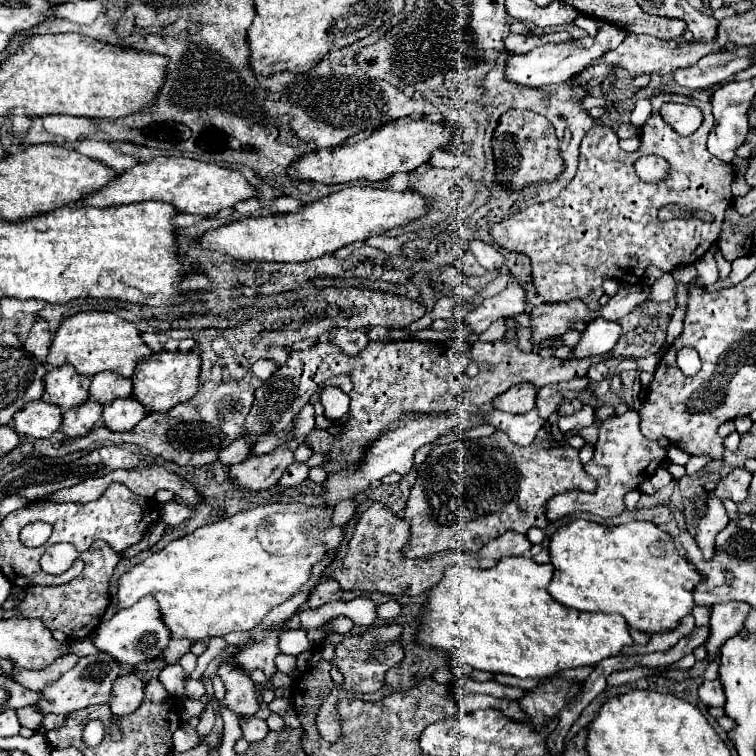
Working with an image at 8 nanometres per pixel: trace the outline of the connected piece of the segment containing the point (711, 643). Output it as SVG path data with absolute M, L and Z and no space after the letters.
M727 602L727 604L717 604L711 614L711 636L705 644L707 657L701 662L697 662L691 670L687 672L677 672L677 670L665 670L667 678L675 680L687 680L687 678L699 678L709 662L718 659L719 646L729 640L731 636L739 634L743 630L743 622L749 614L751 606L745 602Z

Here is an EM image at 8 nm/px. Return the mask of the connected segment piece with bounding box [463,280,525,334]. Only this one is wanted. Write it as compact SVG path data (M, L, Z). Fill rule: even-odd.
M513 280L507 284L505 290L501 290L497 296L483 300L477 308L473 308L463 324L473 332L473 334L481 334L483 330L487 330L491 326L491 322L499 320L499 318L507 318L507 316L515 316L525 312L525 292L523 288Z

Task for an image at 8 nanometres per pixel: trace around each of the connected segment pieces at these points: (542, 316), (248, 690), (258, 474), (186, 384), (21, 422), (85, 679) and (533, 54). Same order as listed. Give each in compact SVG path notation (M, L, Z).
M571 300L571 304L539 304L529 312L531 318L531 344L569 332L567 324L575 316L585 316L589 312L587 304L581 300Z
M221 664L217 674L223 678L227 688L223 706L227 706L237 716L255 716L259 710L259 700L255 696L255 684L249 674L231 664Z
M275 450L263 456L251 456L241 464L231 466L231 480L251 488L265 490L283 476L287 466L293 464L293 450Z
M159 352L151 354L147 360L141 360L135 368L133 380L133 398L139 400L149 412L169 412L173 406L187 402L197 392L197 374L201 370L201 358L197 352Z
M45 400L25 404L25 408L19 414L15 414L13 428L25 436L49 438L61 428L61 408Z
M93 654L93 656L79 658L79 662L69 672L65 672L59 680L51 682L47 688L41 690L41 700L37 704L33 704L33 708L37 712L41 712L43 716L45 714L69 716L71 712L83 710L87 706L105 704L105 702L109 702L111 686L117 676L119 676L119 664L115 664L115 660L111 660L109 656Z
M601 24L597 30L597 36L585 36L571 42L559 42L559 44L543 44L539 48L533 48L527 54L511 56L507 62L507 76L513 82L519 82L523 86L541 88L541 86L553 86L553 84L565 84L579 72L583 72L587 66L591 66L595 60L599 60L603 54L615 50L627 36L627 30L615 28L613 24Z

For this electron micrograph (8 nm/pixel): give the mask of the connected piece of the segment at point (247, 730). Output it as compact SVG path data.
M251 718L251 720L239 720L243 728L243 736L247 742L259 742L269 734L267 722L261 718Z

